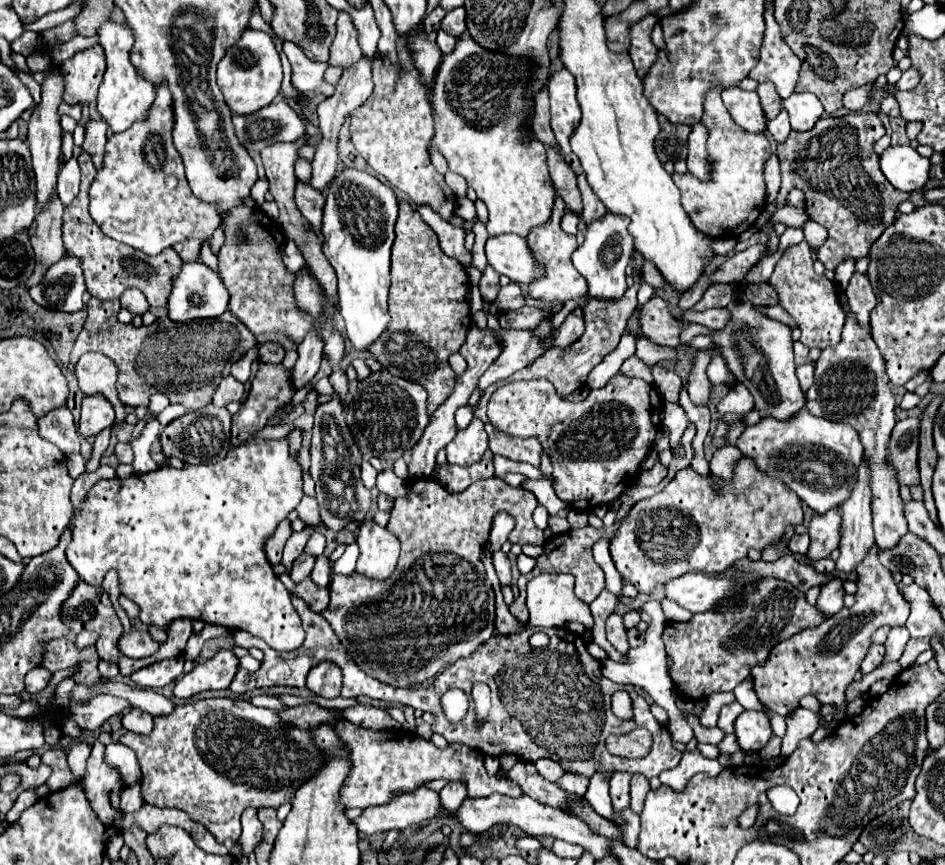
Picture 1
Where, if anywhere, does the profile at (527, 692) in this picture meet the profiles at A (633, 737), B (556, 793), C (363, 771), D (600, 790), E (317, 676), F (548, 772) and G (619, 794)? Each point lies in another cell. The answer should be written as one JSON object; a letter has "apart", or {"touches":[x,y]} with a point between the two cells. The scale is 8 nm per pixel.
{"A":{"touches":[626,756]},"B":{"touches":[526,761]},"C":{"touches":[468,746]},"D":{"touches":[600,771]},"E":{"touches":[331,662]},"F":{"touches":[552,759]},"G":{"touches":[622,771]}}

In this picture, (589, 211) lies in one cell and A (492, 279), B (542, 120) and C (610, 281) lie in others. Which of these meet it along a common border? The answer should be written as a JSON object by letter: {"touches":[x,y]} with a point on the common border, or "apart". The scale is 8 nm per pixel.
{"A":"apart","B":"apart","C":{"touches":[596,219]}}

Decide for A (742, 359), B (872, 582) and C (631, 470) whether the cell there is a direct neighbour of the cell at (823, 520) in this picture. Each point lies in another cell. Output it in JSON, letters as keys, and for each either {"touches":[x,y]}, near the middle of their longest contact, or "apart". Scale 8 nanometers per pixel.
{"A":"apart","B":"apart","C":"apart"}

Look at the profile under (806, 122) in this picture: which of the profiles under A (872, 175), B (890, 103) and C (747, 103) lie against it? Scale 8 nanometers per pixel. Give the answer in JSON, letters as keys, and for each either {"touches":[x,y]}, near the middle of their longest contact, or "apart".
{"A":{"touches":[808,129]},"B":"apart","C":"apart"}

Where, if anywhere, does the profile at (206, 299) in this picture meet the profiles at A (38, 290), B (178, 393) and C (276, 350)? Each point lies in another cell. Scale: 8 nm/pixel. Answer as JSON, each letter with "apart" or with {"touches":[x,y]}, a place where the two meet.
{"A":"apart","B":{"touches":[196,318]},"C":"apart"}

